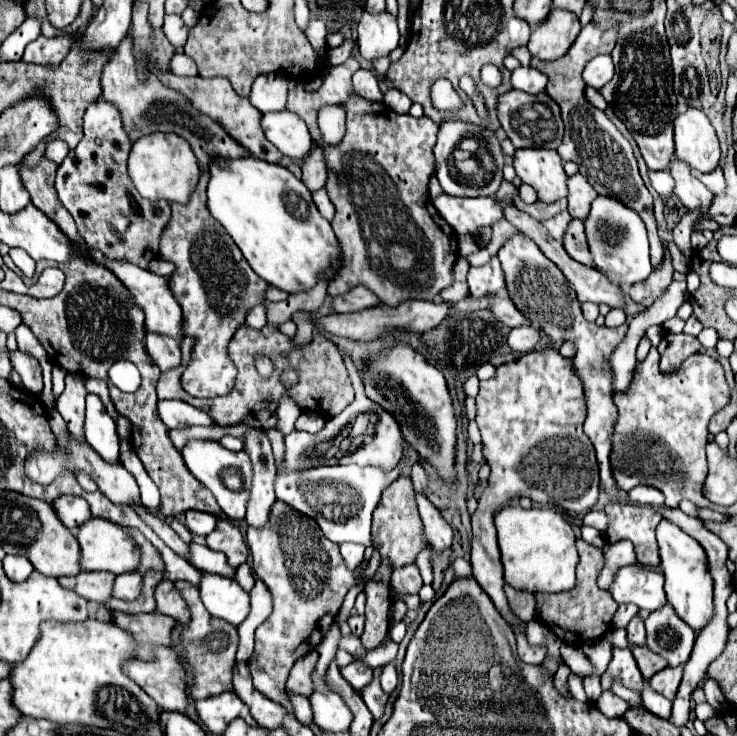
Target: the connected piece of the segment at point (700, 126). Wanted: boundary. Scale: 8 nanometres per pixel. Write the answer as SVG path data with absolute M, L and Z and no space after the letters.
M689 107L675 117L675 157L701 173L711 173L719 163L719 141L707 115Z

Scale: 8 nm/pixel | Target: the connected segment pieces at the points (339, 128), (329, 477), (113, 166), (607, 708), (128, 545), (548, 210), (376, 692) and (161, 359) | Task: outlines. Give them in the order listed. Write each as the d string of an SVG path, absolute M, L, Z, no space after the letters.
M341 105L321 109L319 129L325 137L325 143L337 145L337 141L341 141L341 137L345 135L345 111L341 109Z
M399 461L391 471L383 471L381 467L357 467L357 465L335 465L335 467L313 467L313 469L297 469L289 473L277 473L275 475L275 495L279 501L287 503L289 507L297 509L299 513L305 513L307 517L313 517L325 537L333 543L361 543L365 547L371 547L371 515L373 509L379 503L379 497L383 489L387 489L405 469L405 461Z
M105 99L91 103L83 117L83 131L81 143L69 151L57 169L55 189L59 199L91 249L101 249L107 257L119 257L145 269L147 263L157 257L161 231L171 217L169 203L141 197L129 181L127 157L131 141L123 129L121 113L113 103Z
M603 691L603 695L597 699L595 705L601 709L601 713L605 717L623 717L623 713L629 709L627 703L611 691Z
M91 517L89 521L77 527L75 537L81 547L79 565L83 571L109 571L119 575L137 569L137 545L133 545L133 537L129 537L123 527L99 517Z
M515 195L515 197L513 197L513 203L517 205L517 209L521 209L521 211L529 213L529 215L531 215L531 217L535 217L537 221L545 221L545 219L549 219L549 217L557 215L559 211L567 209L567 199L559 199L559 201L553 201L553 203L537 201L537 203L533 203L533 205L525 205L525 203L521 201L521 197L519 197L519 195Z
M383 667L374 668L374 679L361 691L361 697L363 697L365 705L369 707L369 711L373 713L375 719L379 719L383 715L383 709L385 709L385 703L387 703L387 697L389 697L389 695L383 693L380 686L379 676L381 675L381 669Z
M147 331L145 339L147 339L147 353L159 365L161 371L179 365L181 351L175 339L169 339L167 335L159 335L153 331Z

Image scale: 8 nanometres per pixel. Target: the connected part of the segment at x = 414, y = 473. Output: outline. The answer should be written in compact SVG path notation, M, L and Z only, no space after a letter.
M419 463L413 465L413 469L411 469L411 479L413 479L413 487L415 487L417 493L425 493L425 491L427 491L429 475L427 475L427 471L425 471Z

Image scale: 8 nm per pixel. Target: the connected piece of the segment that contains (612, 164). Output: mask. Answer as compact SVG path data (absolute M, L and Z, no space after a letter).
M589 23L587 27L581 29L579 37L575 39L575 43L569 47L569 51L561 59L555 59L555 61L533 59L531 67L545 71L545 75L549 77L547 93L561 105L561 115L563 115L563 123L565 123L565 141L563 141L561 149L557 149L557 153L561 155L563 161L575 161L579 165L579 173L589 179L589 183L593 185L593 189L599 195L619 199L623 205L635 209L641 215L643 223L647 225L647 233L649 233L651 263L653 263L653 267L661 267L665 247L657 235L657 223L653 217L653 197L647 191L647 187L639 175L631 143L619 133L619 129L607 119L607 115L603 111L599 111L585 99L585 81L581 77L585 63L601 53L611 53L615 41L617 41L615 29L601 31L593 23Z

